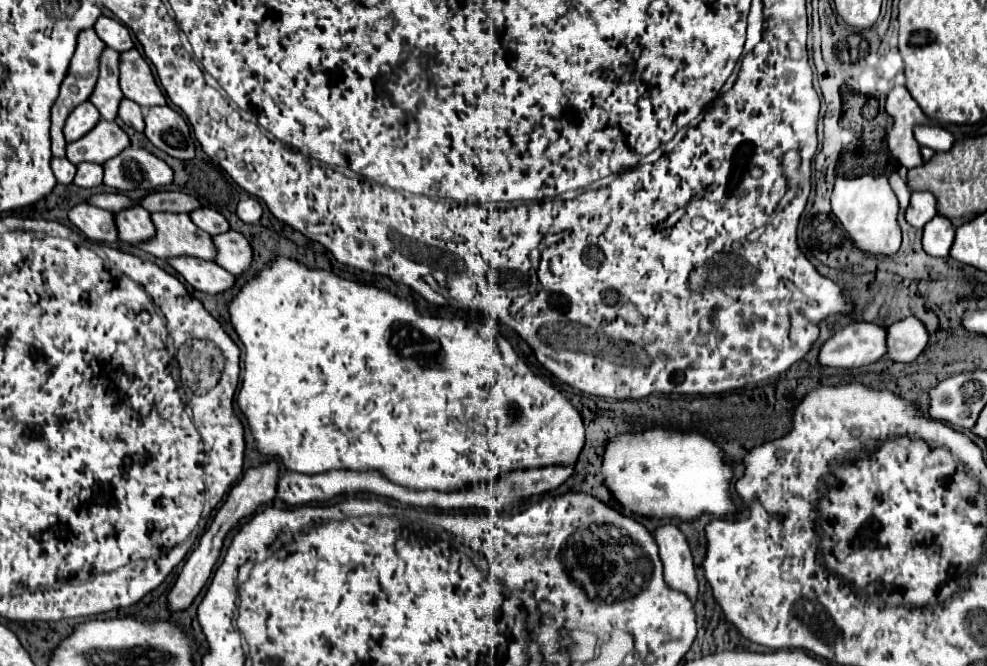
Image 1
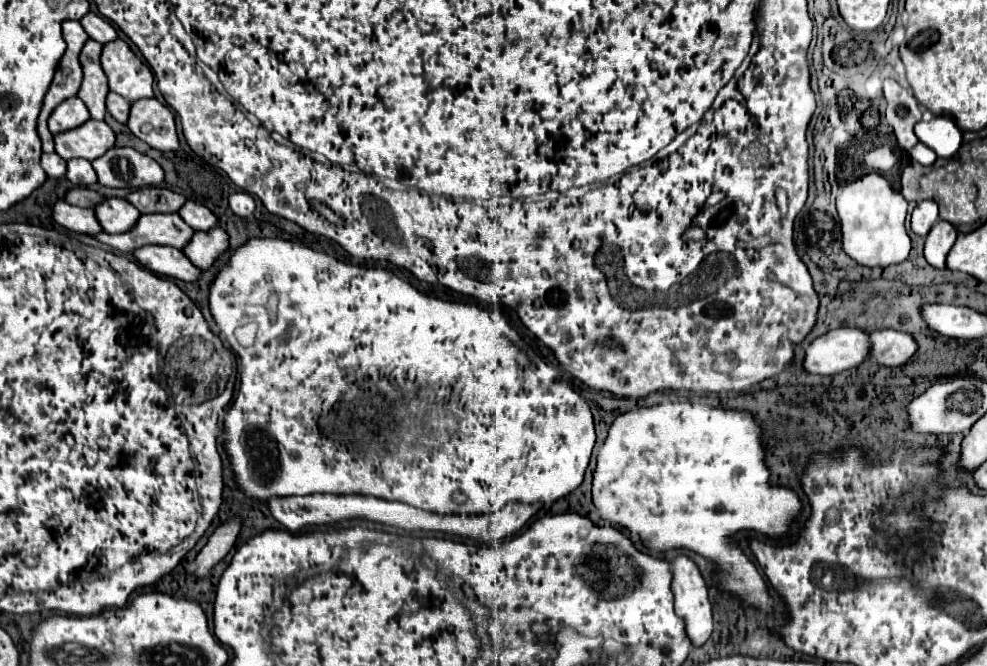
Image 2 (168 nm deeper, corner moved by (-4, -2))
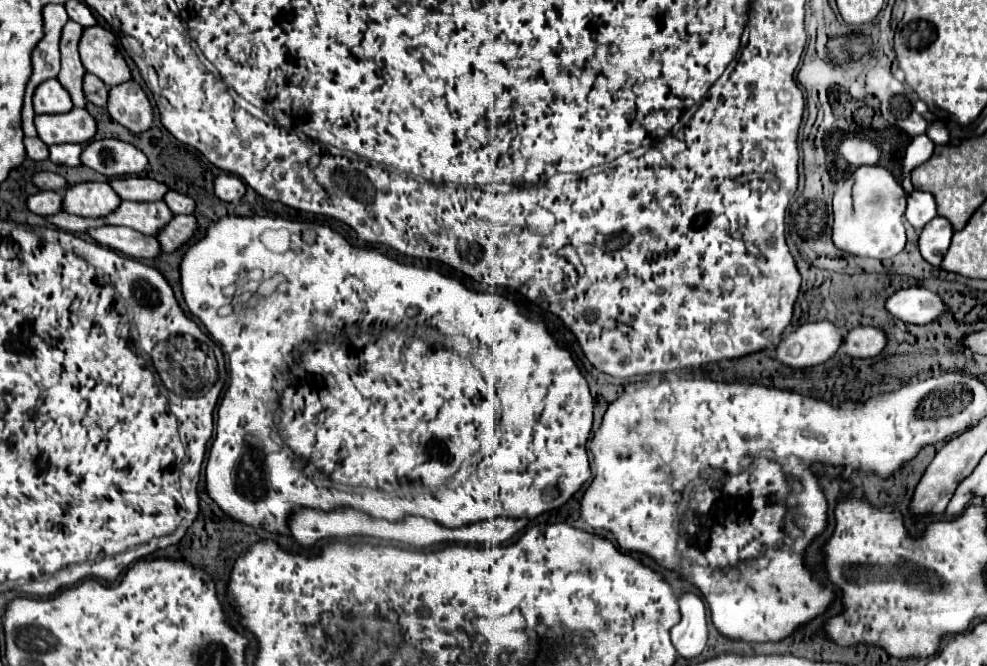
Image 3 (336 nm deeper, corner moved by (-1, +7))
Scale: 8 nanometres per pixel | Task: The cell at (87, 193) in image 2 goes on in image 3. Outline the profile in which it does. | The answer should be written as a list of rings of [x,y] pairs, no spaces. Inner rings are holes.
[[[39,172],[33,176],[33,182],[41,188],[41,190],[55,190],[55,192],[63,192],[69,184],[63,176],[53,174],[53,172]]]

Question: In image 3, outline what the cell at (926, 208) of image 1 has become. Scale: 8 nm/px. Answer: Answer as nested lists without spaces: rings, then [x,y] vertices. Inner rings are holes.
[[[913,190],[909,194],[909,200],[907,200],[907,212],[905,212],[905,218],[907,222],[915,228],[915,232],[919,234],[923,230],[923,226],[937,216],[937,210],[935,210],[935,200],[929,192],[921,192],[921,190]]]

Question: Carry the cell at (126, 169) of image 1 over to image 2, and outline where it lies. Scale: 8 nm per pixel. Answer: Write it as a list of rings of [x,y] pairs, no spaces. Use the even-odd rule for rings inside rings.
[[[112,147],[102,157],[92,161],[98,181],[106,187],[140,189],[160,185],[164,181],[162,167],[148,155],[130,147]]]

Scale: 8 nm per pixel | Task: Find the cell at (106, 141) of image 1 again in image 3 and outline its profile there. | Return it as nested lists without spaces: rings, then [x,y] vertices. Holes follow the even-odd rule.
[[[73,108],[65,114],[35,116],[39,138],[47,144],[87,144],[97,132],[93,116],[85,108]]]

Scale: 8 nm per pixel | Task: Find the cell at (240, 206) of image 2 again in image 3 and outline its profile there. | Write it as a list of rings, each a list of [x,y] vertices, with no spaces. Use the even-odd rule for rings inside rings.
[[[221,174],[215,178],[215,194],[225,202],[241,200],[245,194],[245,184],[237,176]]]

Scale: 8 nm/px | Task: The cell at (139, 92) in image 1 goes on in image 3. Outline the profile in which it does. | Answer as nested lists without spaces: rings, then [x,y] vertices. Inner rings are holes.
[[[103,26],[83,30],[79,42],[81,62],[89,74],[99,76],[109,88],[131,80],[131,68],[115,44],[115,34]]]

